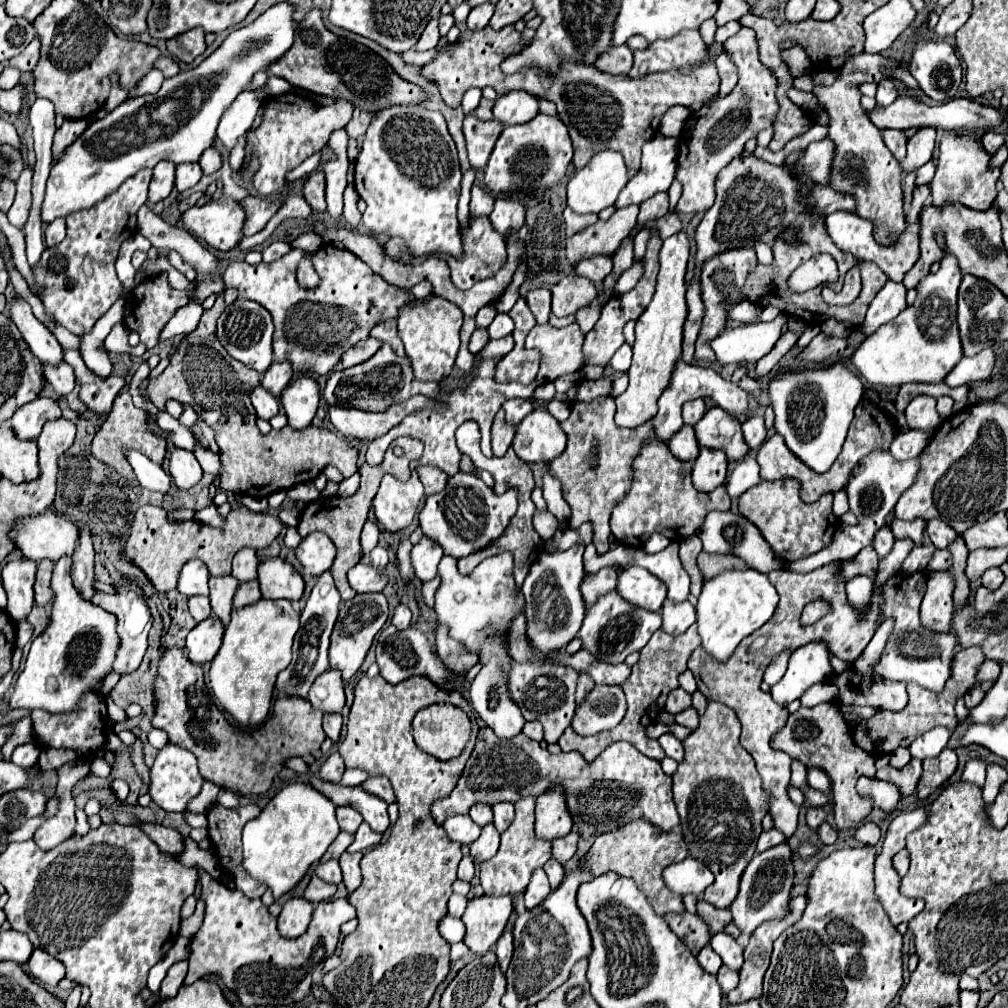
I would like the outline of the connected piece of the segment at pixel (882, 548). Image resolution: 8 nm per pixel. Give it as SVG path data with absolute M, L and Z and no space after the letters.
M886 524L886 526L882 526L882 528L878 530L878 534L876 534L876 538L874 538L874 550L878 552L880 558L884 558L884 556L892 550L892 546L894 546L892 526Z

